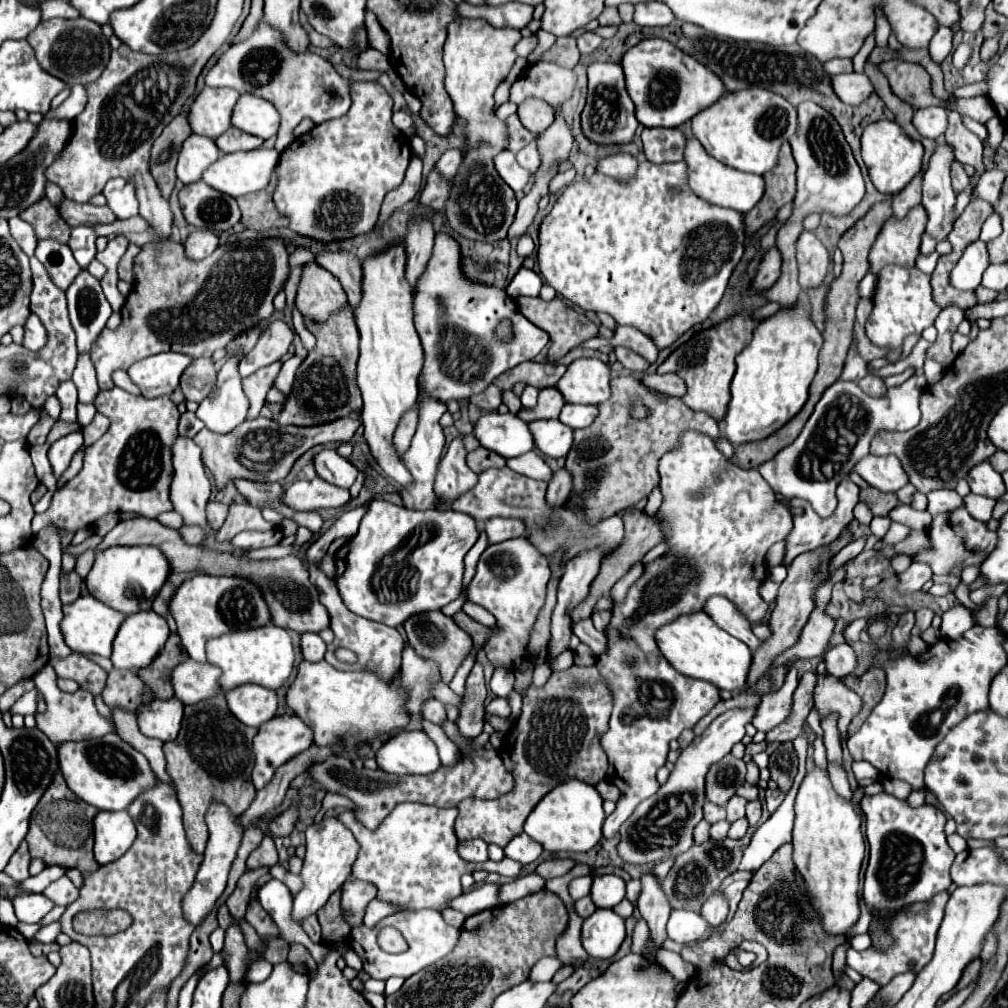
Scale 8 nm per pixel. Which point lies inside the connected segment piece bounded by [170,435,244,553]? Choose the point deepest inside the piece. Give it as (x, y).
(190, 490)

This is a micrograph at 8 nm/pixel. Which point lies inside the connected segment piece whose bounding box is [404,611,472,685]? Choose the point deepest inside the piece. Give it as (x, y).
(433, 636)

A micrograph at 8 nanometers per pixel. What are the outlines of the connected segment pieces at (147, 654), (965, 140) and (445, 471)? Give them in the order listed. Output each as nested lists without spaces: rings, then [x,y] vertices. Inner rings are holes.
[[[148,611],[128,615],[114,639],[110,659],[116,669],[138,671],[148,667],[162,651],[168,635],[168,623],[158,613]]]
[[[956,111],[948,113],[948,129],[944,137],[946,141],[950,141],[950,145],[954,145],[956,159],[962,165],[972,165],[976,169],[976,173],[970,177],[970,185],[976,187],[978,179],[986,171],[986,165],[982,163],[982,141],[962,125],[960,115]]]
[[[458,435],[450,447],[448,453],[442,457],[440,463],[440,471],[436,477],[436,491],[440,497],[444,499],[454,499],[458,497],[462,491],[468,491],[470,487],[474,487],[478,475],[466,465],[466,449],[462,443],[464,435]]]

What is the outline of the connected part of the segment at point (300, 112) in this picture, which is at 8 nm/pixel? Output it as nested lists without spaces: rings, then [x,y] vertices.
[[[264,19],[260,21],[258,31],[254,31],[254,35],[250,39],[232,45],[228,51],[224,51],[220,55],[216,65],[206,75],[206,85],[208,87],[230,87],[230,89],[236,89],[238,93],[252,93],[256,97],[270,101],[280,113],[280,129],[278,129],[278,139],[276,139],[278,153],[282,153],[292,143],[292,139],[294,139],[292,131],[302,121],[302,117],[310,117],[316,125],[320,125],[328,119],[336,119],[336,117],[346,115],[350,109],[350,103],[352,103],[350,101],[350,81],[340,77],[330,61],[324,61],[322,57],[318,57],[316,53],[310,53],[310,51],[298,53],[298,55],[292,53],[284,45],[282,35],[278,31],[270,29]]]

